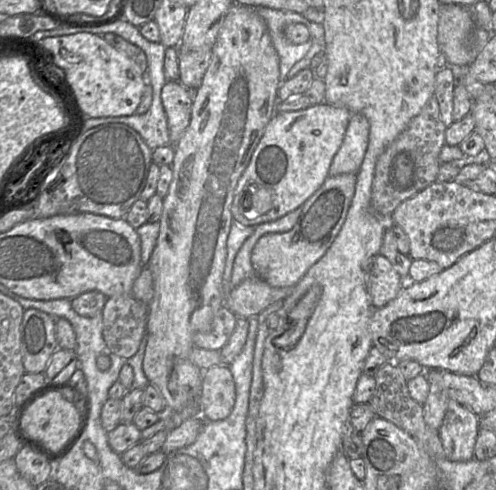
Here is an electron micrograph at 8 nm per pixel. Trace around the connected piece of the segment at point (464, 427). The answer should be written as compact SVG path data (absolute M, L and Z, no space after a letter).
M449 399L439 428L446 458L450 461L472 459L479 429L479 417L467 407Z

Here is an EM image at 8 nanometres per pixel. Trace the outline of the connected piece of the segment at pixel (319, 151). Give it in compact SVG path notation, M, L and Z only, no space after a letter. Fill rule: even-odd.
M324 102L303 110L276 113L267 124L235 187L230 207L233 221L240 226L256 227L301 208L328 178L330 165L342 144L350 116L345 107ZM247 185L264 187L272 197L270 210L252 220L241 213L242 191Z

